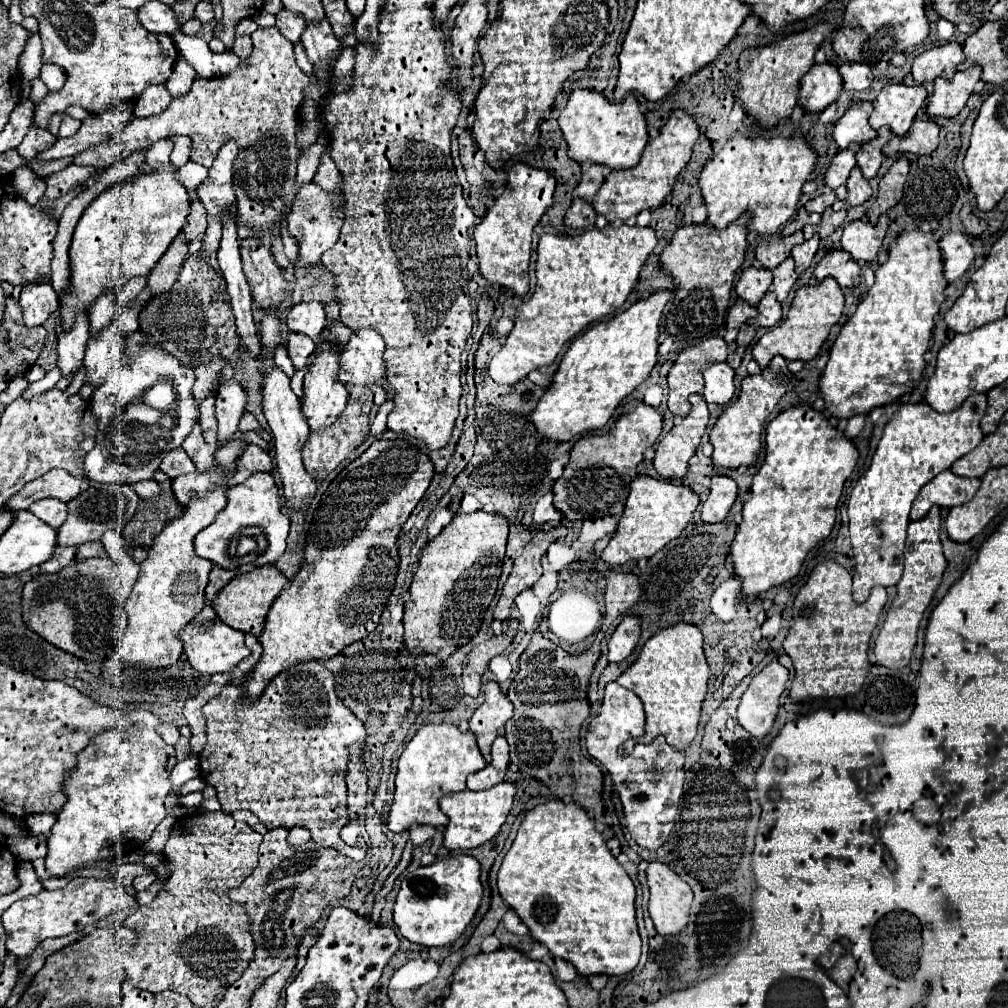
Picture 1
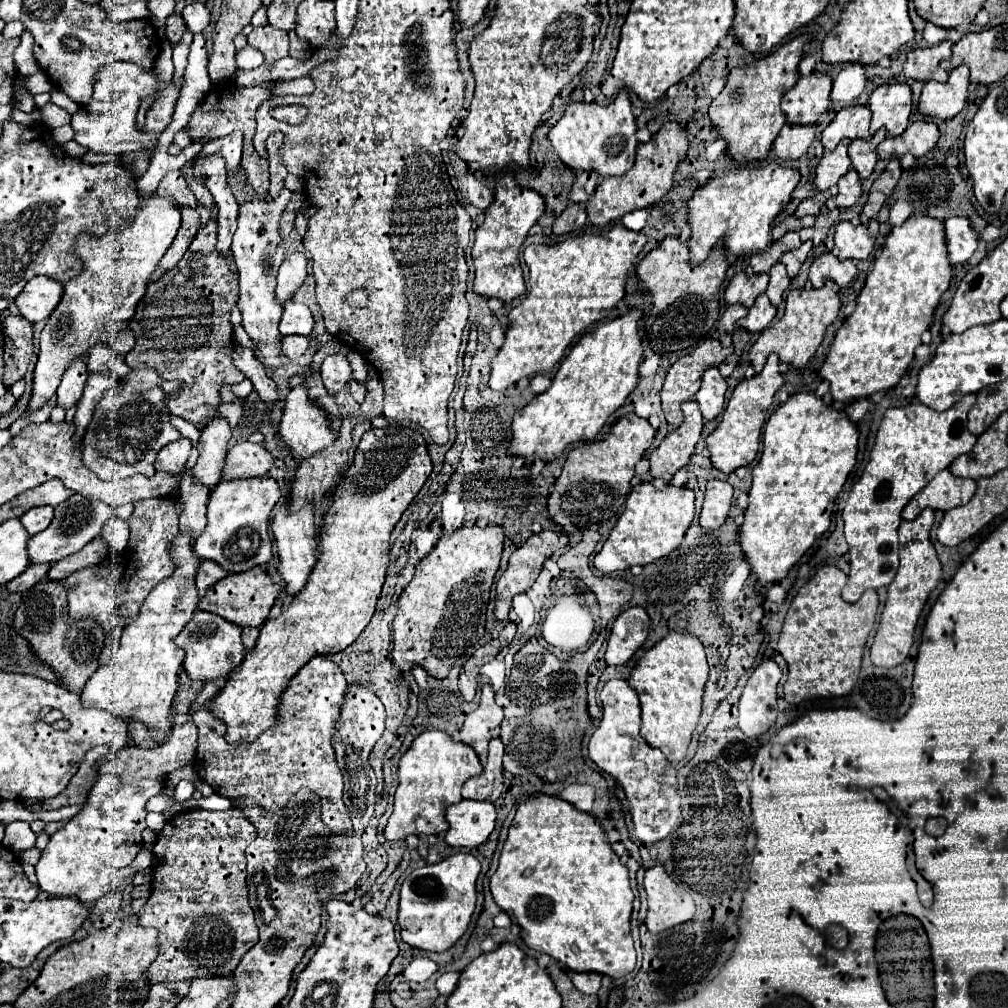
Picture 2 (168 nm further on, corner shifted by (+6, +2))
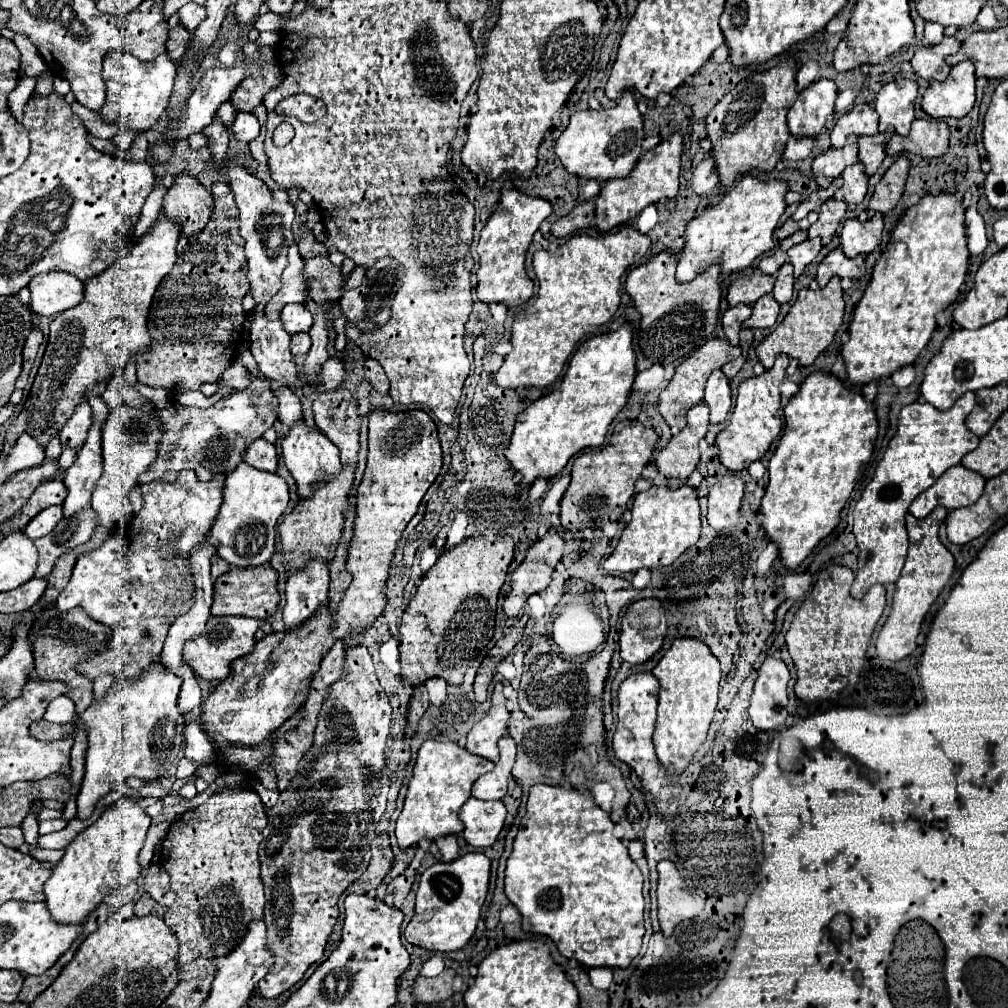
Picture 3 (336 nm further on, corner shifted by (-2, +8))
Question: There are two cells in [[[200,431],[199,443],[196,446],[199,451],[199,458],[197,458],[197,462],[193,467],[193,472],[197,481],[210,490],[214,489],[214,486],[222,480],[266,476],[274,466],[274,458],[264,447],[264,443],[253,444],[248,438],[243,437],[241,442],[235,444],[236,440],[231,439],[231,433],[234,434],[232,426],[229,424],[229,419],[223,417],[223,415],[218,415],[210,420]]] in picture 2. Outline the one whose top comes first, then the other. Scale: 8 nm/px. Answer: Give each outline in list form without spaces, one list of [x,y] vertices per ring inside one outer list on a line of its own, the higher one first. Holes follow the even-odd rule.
[[[223,415],[210,420],[200,431],[199,443],[196,446],[199,458],[193,472],[198,482],[212,490],[221,479],[228,445],[234,440],[231,439],[231,433],[234,434],[234,431],[229,419]]]
[[[246,437],[235,443],[236,440],[228,445],[220,481],[268,475],[274,466],[274,458],[264,447],[264,443],[253,444]]]

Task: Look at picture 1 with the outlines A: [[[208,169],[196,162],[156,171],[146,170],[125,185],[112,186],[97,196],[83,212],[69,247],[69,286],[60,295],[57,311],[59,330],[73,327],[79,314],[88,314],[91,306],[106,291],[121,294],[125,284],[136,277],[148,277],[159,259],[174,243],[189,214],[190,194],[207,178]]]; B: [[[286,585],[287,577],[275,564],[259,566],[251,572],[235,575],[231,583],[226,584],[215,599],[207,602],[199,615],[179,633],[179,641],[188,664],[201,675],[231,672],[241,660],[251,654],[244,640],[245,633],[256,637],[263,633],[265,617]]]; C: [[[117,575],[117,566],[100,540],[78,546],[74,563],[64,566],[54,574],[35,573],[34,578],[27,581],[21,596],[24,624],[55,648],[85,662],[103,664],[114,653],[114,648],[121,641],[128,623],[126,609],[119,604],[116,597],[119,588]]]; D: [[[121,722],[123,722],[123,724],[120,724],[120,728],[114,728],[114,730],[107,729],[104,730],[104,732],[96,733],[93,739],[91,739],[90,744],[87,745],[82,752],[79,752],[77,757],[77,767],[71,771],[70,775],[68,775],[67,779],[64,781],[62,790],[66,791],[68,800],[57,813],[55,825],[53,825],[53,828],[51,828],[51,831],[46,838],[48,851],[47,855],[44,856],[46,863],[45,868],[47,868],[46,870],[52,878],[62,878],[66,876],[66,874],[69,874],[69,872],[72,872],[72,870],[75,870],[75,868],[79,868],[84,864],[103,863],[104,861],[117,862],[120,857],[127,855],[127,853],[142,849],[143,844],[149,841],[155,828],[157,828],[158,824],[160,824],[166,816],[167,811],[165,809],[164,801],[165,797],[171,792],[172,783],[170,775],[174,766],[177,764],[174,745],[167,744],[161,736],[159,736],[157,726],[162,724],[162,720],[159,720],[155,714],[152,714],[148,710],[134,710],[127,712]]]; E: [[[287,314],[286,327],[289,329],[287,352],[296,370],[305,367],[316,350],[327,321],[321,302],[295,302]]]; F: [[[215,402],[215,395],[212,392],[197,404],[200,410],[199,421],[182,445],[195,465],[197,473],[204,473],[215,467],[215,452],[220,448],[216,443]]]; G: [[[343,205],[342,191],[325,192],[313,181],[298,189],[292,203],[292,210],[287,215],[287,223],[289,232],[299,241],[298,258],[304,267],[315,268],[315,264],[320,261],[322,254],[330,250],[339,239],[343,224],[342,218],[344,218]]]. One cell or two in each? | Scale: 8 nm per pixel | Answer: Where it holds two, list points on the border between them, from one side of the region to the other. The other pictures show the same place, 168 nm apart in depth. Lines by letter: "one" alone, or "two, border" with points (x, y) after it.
A: two, border (176, 167), (175, 176), (189, 194)
B: two, border (209, 602), (214, 612), (225, 623), (244, 633)
C: two, border (107, 555), (90, 558), (74, 561)
D: one
E: two, border (289, 333), (291, 331), (302, 333), (318, 342)
F: two, border (199, 422), (202, 437), (207, 442), (215, 443)
G: one

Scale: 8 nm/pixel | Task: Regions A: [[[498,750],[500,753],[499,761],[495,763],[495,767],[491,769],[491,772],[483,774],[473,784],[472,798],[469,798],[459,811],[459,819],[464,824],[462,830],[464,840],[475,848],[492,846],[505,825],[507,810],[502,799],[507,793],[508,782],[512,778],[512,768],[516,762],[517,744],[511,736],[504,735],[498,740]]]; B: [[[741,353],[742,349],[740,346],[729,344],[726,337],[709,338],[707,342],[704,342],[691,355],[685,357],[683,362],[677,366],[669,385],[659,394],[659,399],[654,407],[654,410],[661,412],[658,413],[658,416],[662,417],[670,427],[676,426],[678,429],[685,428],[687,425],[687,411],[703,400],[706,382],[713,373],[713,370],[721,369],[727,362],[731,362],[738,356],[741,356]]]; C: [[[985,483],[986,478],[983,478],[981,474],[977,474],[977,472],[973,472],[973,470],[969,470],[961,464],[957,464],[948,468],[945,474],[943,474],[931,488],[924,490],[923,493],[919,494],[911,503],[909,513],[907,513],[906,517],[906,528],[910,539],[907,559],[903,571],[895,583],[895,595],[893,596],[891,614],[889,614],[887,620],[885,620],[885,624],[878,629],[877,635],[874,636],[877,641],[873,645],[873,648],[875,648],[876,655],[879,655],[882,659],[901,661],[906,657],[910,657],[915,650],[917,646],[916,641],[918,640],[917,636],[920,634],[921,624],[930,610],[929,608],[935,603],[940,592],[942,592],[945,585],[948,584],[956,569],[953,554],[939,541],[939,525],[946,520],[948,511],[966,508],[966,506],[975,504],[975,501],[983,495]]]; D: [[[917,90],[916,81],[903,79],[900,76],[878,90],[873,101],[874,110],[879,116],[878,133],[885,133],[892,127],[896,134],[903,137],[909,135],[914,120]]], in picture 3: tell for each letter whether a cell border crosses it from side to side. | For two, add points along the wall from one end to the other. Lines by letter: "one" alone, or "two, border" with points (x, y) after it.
A: two, border (472, 798), (487, 800), (501, 800)
B: one
C: two, border (947, 511), (942, 505), (937, 505), (925, 517), (920, 518), (909, 513)
D: one

